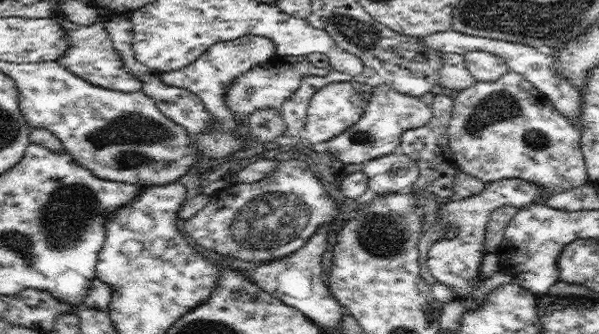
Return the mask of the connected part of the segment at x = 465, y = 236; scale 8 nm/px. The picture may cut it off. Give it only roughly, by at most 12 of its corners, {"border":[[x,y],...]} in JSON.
{"border":[[519,177],[485,183],[481,192],[439,205],[456,227],[428,251],[429,275],[472,297],[491,212],[508,201],[527,207],[543,198]]}

